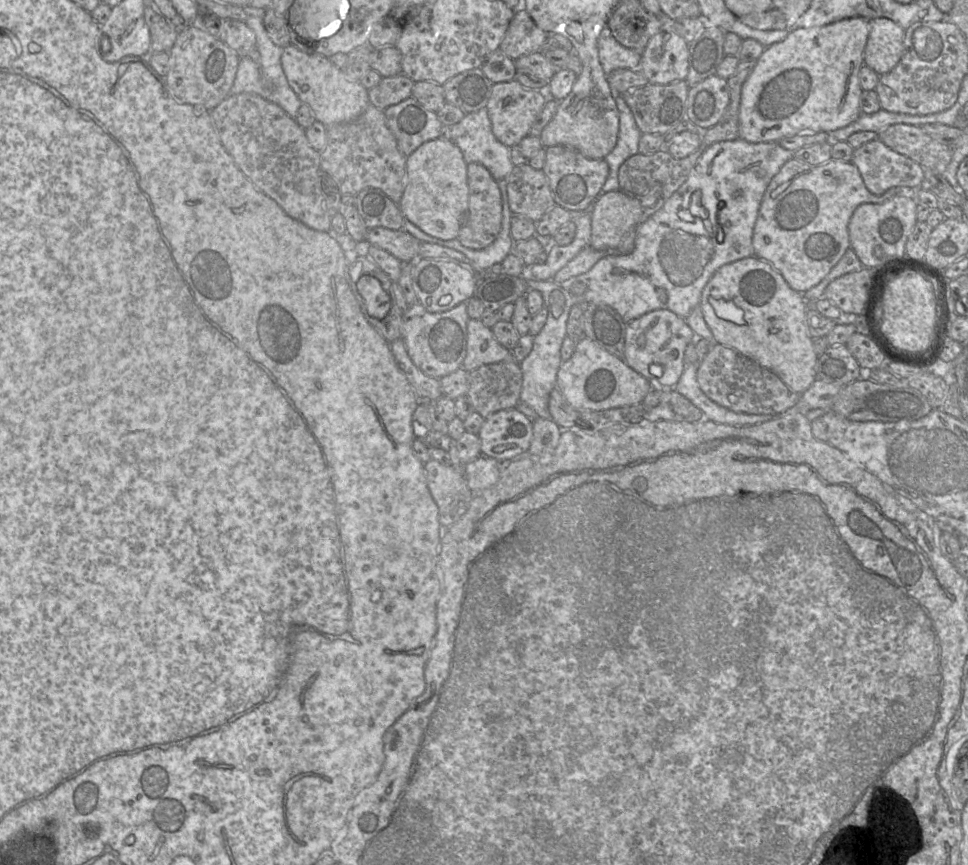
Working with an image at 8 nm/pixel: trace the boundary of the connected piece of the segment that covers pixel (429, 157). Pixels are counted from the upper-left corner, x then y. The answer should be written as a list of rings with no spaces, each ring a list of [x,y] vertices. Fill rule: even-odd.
[[[436,138],[419,146],[406,159],[406,184],[399,203],[404,219],[435,238],[457,239],[469,208],[467,165],[452,140]]]

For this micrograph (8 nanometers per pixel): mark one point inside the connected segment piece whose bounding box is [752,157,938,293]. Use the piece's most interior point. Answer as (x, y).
(801, 229)

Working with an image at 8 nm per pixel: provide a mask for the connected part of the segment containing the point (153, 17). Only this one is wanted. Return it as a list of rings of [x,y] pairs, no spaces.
[[[150,2],[146,3],[144,19],[151,36],[151,53],[169,52],[179,31]]]

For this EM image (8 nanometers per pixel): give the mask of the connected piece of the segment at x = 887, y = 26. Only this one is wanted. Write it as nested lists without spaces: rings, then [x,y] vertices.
[[[889,18],[869,21],[869,35],[864,49],[864,64],[878,75],[891,71],[904,51],[905,30]]]

